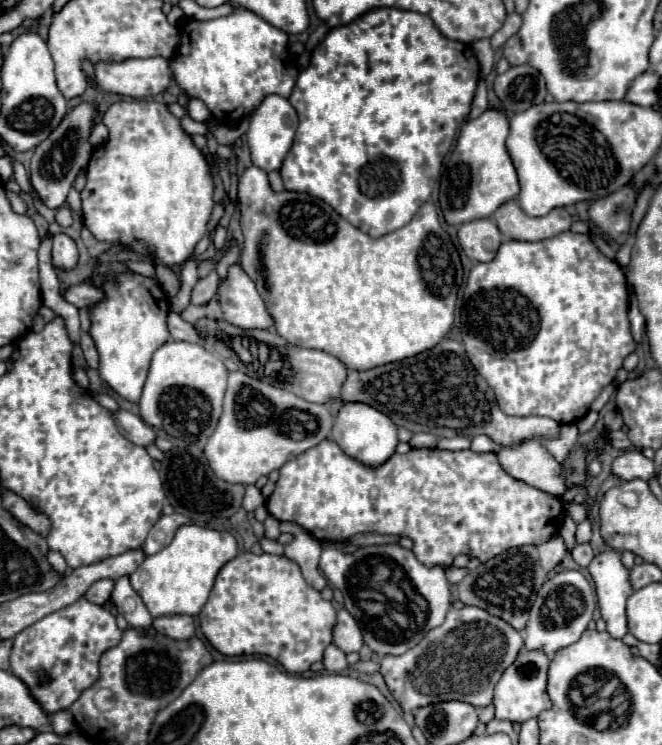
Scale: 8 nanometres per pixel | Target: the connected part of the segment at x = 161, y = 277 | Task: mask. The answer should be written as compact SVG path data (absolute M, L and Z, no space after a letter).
M155 262L155 274L157 274L159 284L167 292L167 296L175 296L181 290L181 278L173 266L167 266L163 262Z

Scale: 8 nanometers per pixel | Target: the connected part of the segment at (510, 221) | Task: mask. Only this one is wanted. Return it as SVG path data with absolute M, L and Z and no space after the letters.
M517 200L501 204L501 208L497 208L497 212L493 214L493 220L497 222L501 234L507 240L529 240L529 242L553 238L569 230L571 226L571 216L563 208L555 208L547 216L535 218L525 214L517 204Z

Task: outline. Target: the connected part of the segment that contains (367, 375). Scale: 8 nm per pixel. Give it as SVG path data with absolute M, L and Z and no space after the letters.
M443 340L431 350L401 362L391 362L365 372L351 370L343 384L345 402L365 402L387 414L397 426L411 432L431 432L443 436L487 434L503 446L515 446L529 438L545 438L559 432L559 424L541 416L509 416L501 412L493 390L471 366L461 342Z

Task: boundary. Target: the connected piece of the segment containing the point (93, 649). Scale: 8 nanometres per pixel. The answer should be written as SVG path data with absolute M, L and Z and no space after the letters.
M85 598L65 606L35 624L27 626L15 636L11 652L11 670L31 690L33 698L47 714L69 708L79 694L93 686L99 678L99 658L105 650L121 640L115 616L103 606L87 602Z

